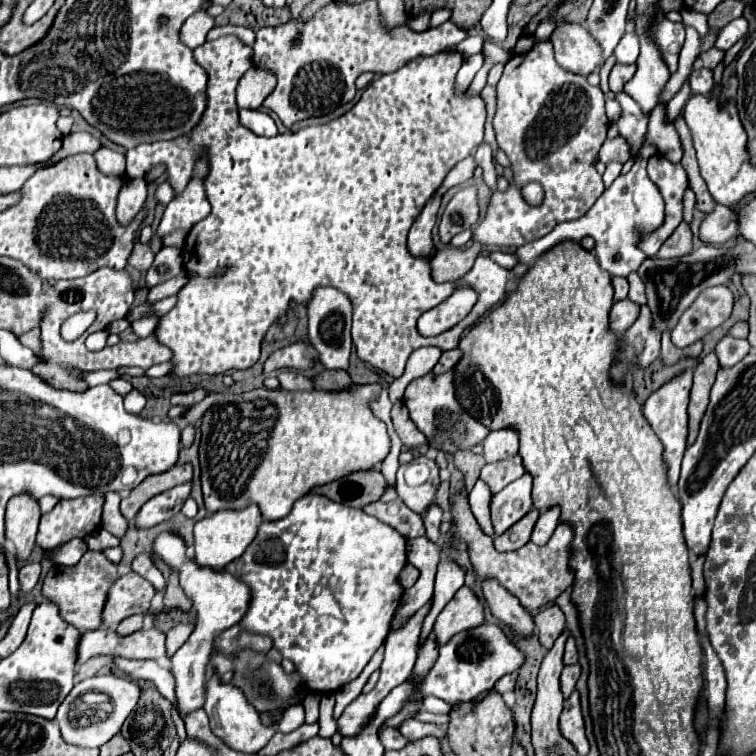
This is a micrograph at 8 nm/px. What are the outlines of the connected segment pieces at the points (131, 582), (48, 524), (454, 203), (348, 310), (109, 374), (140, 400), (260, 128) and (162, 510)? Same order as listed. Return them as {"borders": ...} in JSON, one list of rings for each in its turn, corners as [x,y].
{"borders":[[[[128,573],[120,577],[108,595],[102,625],[108,629],[116,629],[118,623],[136,613],[148,613],[150,601],[156,595],[156,589],[150,581],[140,577],[138,573]]],[[[78,497],[60,501],[50,513],[42,515],[36,543],[42,551],[54,551],[56,547],[100,529],[102,497]]],[[[474,185],[460,189],[452,201],[448,203],[442,221],[440,221],[440,239],[442,243],[450,243],[450,239],[464,231],[470,229],[480,217],[480,207],[478,207],[478,189]]],[[[318,287],[308,305],[308,339],[314,345],[314,349],[320,355],[320,363],[330,369],[330,371],[348,371],[350,365],[350,349],[352,349],[352,339],[350,339],[350,321],[352,321],[352,305],[350,299],[334,289],[334,287]]],[[[112,369],[112,371],[92,371],[92,373],[84,373],[82,377],[86,379],[86,383],[88,383],[90,387],[94,387],[94,385],[110,383],[112,379],[118,379],[118,377],[120,377],[120,373],[118,373],[116,369]]],[[[132,389],[126,397],[124,397],[124,407],[130,411],[130,413],[140,413],[142,409],[144,409],[144,405],[146,405],[146,399],[144,399],[144,395],[142,393],[138,393],[136,389]]],[[[240,109],[240,123],[250,129],[256,135],[262,137],[274,137],[278,133],[276,123],[272,121],[270,115],[260,113],[260,111],[252,111],[252,109]]],[[[184,483],[184,485],[172,487],[156,497],[152,497],[136,515],[138,527],[142,527],[142,529],[154,527],[154,525],[174,517],[182,509],[184,501],[190,497],[190,491],[192,491],[192,483]]]]}

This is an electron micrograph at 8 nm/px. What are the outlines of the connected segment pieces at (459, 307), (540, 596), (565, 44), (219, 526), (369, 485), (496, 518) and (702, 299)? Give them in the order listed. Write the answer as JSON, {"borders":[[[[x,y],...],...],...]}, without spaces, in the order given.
{"borders":[[[[458,285],[458,289],[454,289],[454,293],[446,301],[442,301],[440,305],[436,305],[434,309],[426,311],[419,317],[417,329],[420,335],[432,337],[448,331],[470,313],[476,301],[478,293],[474,293],[470,285]]],[[[460,493],[454,497],[452,507],[450,507],[450,519],[454,523],[454,537],[468,541],[470,543],[470,559],[472,565],[478,573],[480,579],[486,577],[496,577],[512,595],[516,595],[520,599],[520,605],[526,611],[538,609],[540,605],[548,605],[554,603],[554,599],[572,585],[574,575],[568,569],[568,561],[570,561],[570,541],[572,541],[572,529],[566,523],[560,523],[554,531],[554,535],[550,537],[550,541],[544,547],[538,547],[534,543],[526,543],[524,547],[510,551],[510,553],[500,553],[494,549],[492,545],[492,537],[488,537],[480,525],[476,523],[470,505],[468,505],[468,493]]],[[[562,21],[552,33],[552,43],[556,61],[564,69],[584,77],[598,69],[602,49],[598,49],[598,41],[594,41],[594,37],[590,37],[590,33],[582,25]]],[[[250,505],[242,511],[218,511],[214,515],[204,517],[194,525],[194,549],[196,549],[196,561],[202,567],[210,567],[214,571],[224,571],[224,567],[242,557],[242,553],[248,549],[250,541],[254,541],[258,533],[258,525],[262,525],[262,515],[256,509],[256,505]]],[[[372,469],[372,471],[364,471],[364,473],[358,471],[344,479],[334,481],[334,483],[316,487],[312,493],[324,495],[336,503],[342,503],[342,505],[348,505],[354,509],[362,509],[368,503],[380,501],[382,493],[386,491],[386,485],[388,485],[386,477],[378,469]]],[[[524,473],[520,479],[506,485],[500,493],[494,495],[490,503],[492,525],[496,535],[502,535],[516,521],[520,521],[532,509],[532,479]]],[[[726,285],[704,289],[694,305],[690,305],[682,313],[680,321],[672,329],[672,343],[684,349],[694,341],[702,339],[706,333],[710,333],[730,317],[732,305],[734,295]]]]}

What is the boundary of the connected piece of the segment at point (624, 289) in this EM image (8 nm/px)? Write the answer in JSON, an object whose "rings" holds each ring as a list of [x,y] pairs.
{"rings":[[[612,277],[612,287],[614,287],[614,301],[628,297],[628,281],[622,277]]]}

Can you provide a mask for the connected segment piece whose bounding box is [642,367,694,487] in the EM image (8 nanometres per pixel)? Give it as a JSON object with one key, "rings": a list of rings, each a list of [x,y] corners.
{"rings":[[[690,367],[690,369],[684,369],[680,375],[672,377],[666,385],[662,385],[654,393],[650,393],[650,397],[646,399],[646,403],[642,407],[644,417],[648,419],[650,427],[654,429],[654,433],[658,435],[658,439],[664,445],[664,459],[668,463],[668,481],[674,487],[678,483],[680,463],[682,463],[686,439],[688,439],[688,411],[686,409],[688,409],[688,397],[690,397],[690,387],[692,387],[692,373],[694,373],[694,369]]]}

